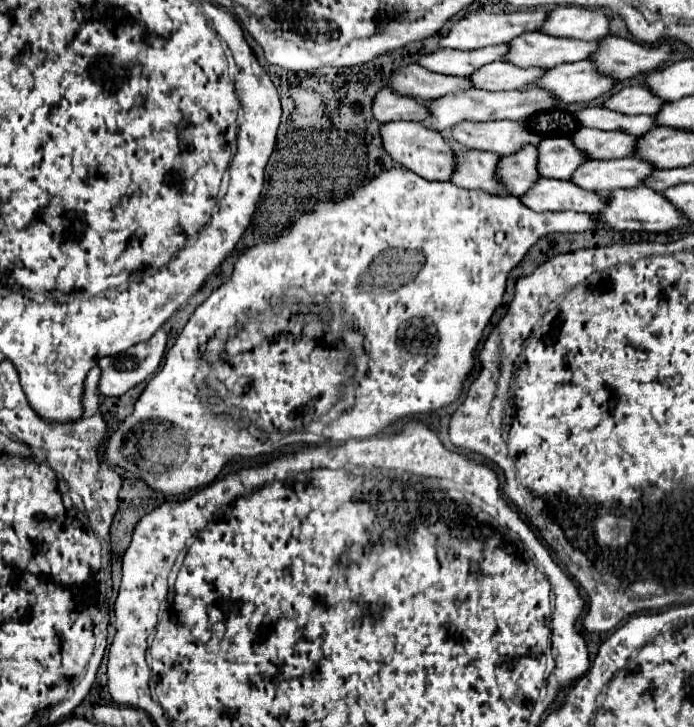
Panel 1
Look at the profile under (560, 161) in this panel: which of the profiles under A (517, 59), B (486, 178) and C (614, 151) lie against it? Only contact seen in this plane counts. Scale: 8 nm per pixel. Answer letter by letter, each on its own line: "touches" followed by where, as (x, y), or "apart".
A: apart
B: apart
C: touches (577, 148)

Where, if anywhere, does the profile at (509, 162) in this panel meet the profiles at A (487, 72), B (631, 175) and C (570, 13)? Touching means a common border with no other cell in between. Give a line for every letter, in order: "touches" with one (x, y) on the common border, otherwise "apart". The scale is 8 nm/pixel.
A: apart
B: apart
C: apart

